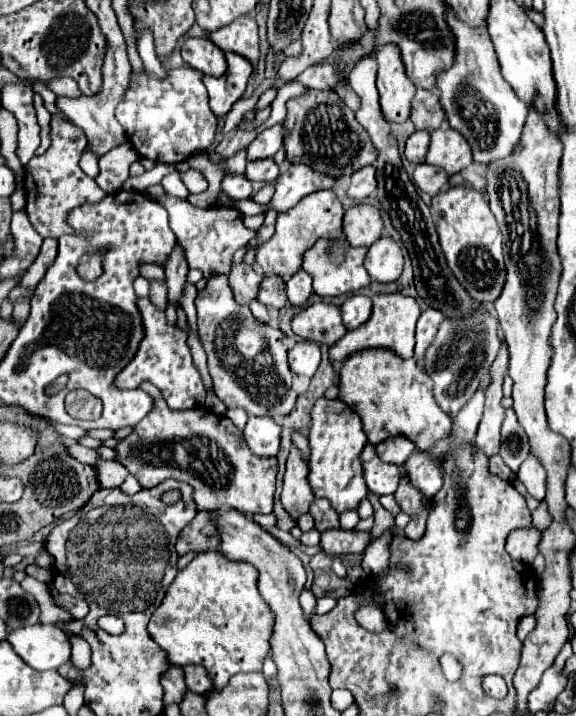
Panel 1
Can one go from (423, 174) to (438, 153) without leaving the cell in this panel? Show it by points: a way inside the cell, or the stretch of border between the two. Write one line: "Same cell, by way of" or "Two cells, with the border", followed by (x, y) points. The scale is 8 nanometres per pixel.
Two cells, with the border (425, 162), (441, 167), (449, 176)

